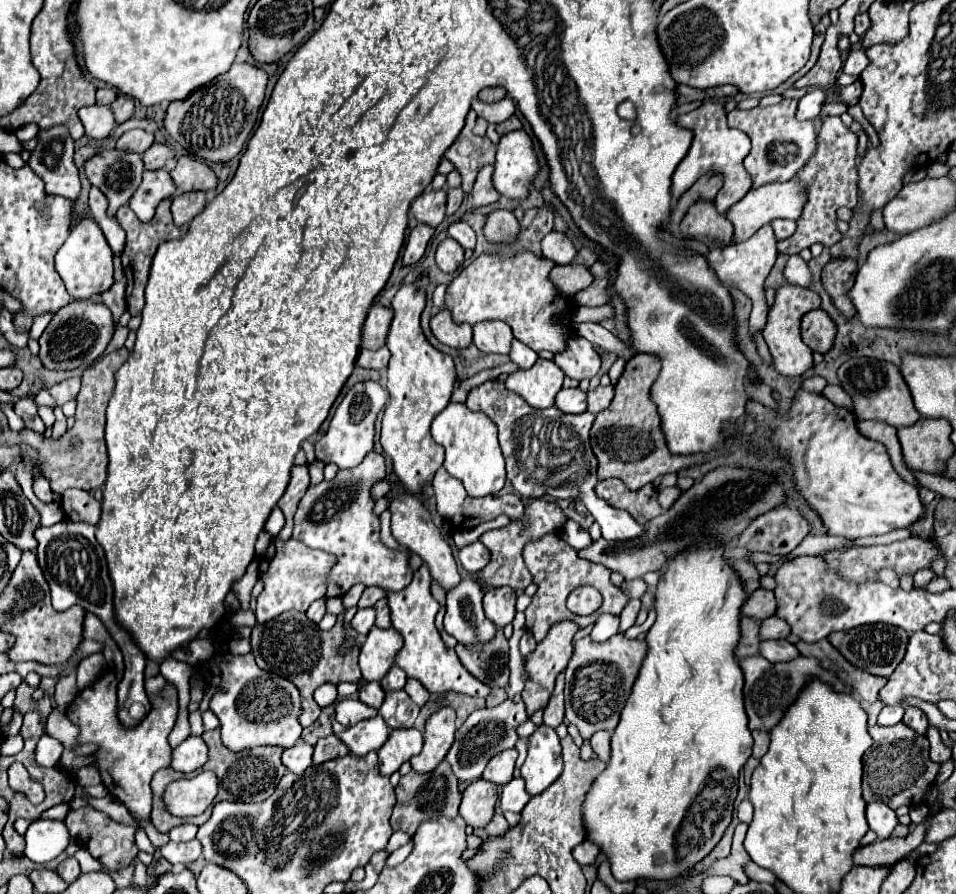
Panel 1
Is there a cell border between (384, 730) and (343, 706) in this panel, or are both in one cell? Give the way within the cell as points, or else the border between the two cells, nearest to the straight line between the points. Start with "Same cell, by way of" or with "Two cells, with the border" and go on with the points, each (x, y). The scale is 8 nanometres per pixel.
Two cells, with the border (334, 716), (342, 726), (350, 727), (355, 726), (358, 722), (362, 722), (362, 720), (369, 720), (370, 718), (375, 718), (379, 713)

